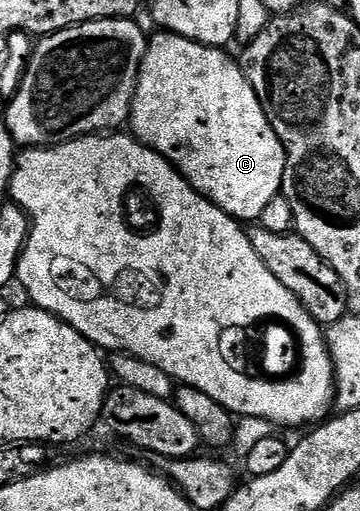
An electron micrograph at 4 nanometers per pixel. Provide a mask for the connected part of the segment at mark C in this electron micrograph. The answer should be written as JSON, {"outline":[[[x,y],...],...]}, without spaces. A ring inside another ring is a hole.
{"outline":[[[161,30],[159,33],[151,36],[148,39],[146,53],[142,57],[142,65],[140,66],[138,81],[136,82],[136,92],[132,98],[130,127],[133,127],[131,130],[134,132],[135,138],[146,144],[147,147],[151,147],[153,151],[158,152],[162,158],[168,160],[198,194],[209,199],[218,209],[222,209],[237,221],[245,221],[244,219],[256,221],[259,220],[262,209],[266,209],[266,205],[270,205],[270,201],[274,201],[281,194],[284,186],[284,170],[288,162],[286,161],[286,153],[282,149],[282,141],[278,141],[278,137],[274,133],[274,129],[270,125],[270,121],[254,93],[250,81],[244,76],[243,66],[237,60],[235,63],[227,55],[228,53],[223,47],[207,47],[204,43],[176,35],[173,31]]]}

